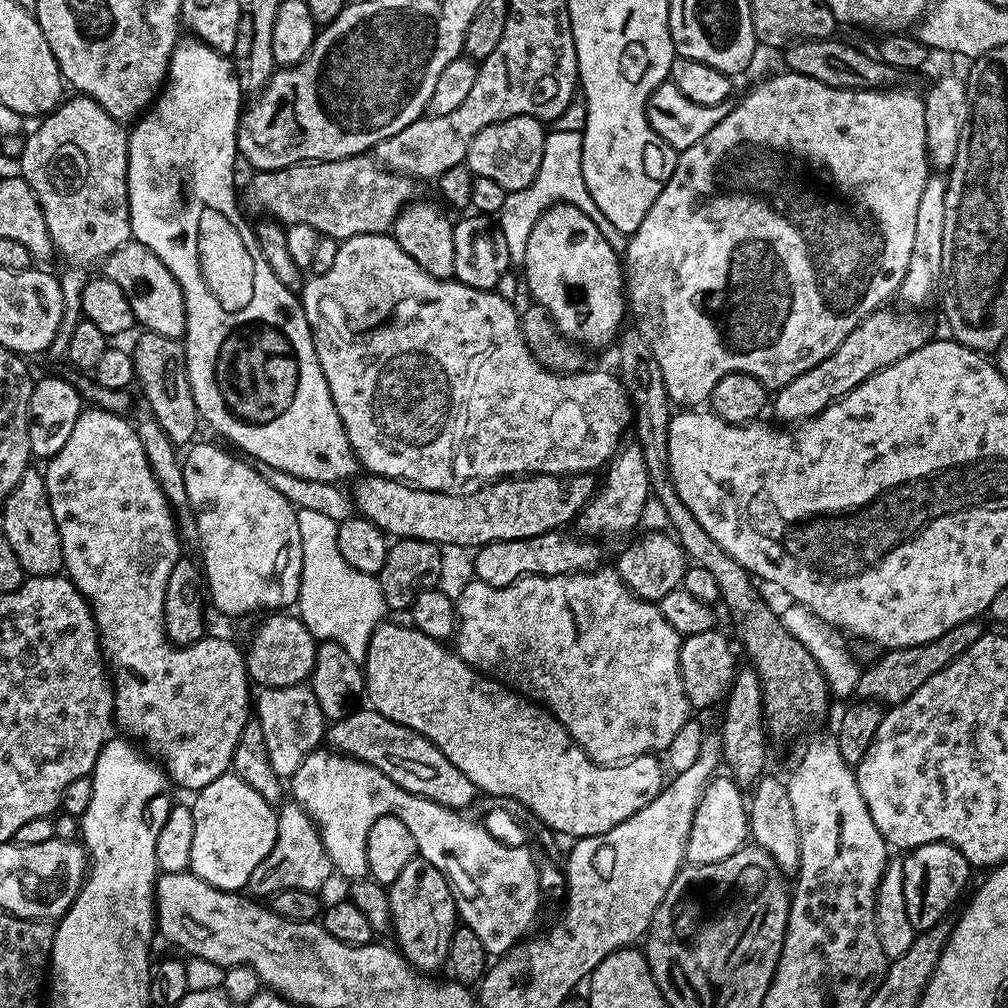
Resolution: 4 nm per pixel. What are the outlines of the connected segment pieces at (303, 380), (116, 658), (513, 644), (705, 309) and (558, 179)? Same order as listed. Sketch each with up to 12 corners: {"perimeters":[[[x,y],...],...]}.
{"perimeters":[[[181,39],[128,132],[203,423],[339,485],[358,461],[301,297],[238,203],[241,77]],[[135,427],[43,469],[115,727],[195,794],[253,715],[246,656],[164,633],[182,559]],[[615,567],[475,578],[454,651],[596,764],[690,718],[681,637]],[[762,81],[622,252],[676,406],[883,309],[919,91]],[[579,131],[544,137],[534,182],[508,193],[498,223],[523,265],[534,222],[586,193]]]}

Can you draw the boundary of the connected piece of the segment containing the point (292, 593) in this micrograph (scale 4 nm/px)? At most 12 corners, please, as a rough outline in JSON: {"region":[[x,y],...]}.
{"region":[[227,447],[183,457],[202,571],[232,612],[300,599],[297,509]]}

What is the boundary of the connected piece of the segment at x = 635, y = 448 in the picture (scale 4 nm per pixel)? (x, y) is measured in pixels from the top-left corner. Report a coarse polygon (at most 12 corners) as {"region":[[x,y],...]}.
{"region":[[639,444],[608,461],[574,528],[581,537],[624,536],[648,500]]}

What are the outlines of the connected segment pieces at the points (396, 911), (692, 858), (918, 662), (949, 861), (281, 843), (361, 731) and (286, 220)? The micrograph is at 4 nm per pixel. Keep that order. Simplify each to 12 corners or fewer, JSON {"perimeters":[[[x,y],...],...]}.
{"perimeters":[[[417,858],[388,888],[395,947],[436,974],[458,927],[446,878]],[[717,774],[694,814],[688,864],[722,862],[749,836],[745,793]],[[979,619],[929,644],[885,651],[855,695],[902,703],[982,634]],[[953,844],[902,863],[906,918],[922,933],[949,915],[970,865]],[[299,804],[276,818],[274,846],[247,891],[316,892],[334,869]],[[371,706],[331,721],[341,756],[447,808],[474,782],[434,742]],[[368,154],[256,172],[249,213],[338,242],[418,196]]]}

